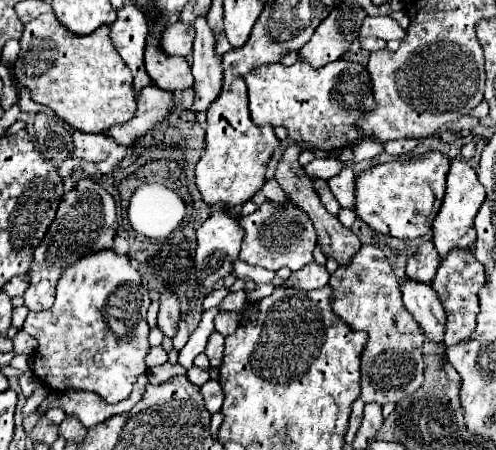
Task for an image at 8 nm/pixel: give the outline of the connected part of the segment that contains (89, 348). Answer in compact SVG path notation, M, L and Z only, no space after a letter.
M102 250L102 252L96 252L96 254L88 254L84 258L80 258L76 264L72 264L70 268L66 268L58 280L58 286L56 286L56 300L54 300L54 306L50 310L44 310L44 312L36 312L36 314L28 314L26 320L24 320L24 326L22 330L28 332L30 336L36 338L38 342L38 350L34 354L34 362L32 362L32 370L34 374L40 378L40 382L44 386L48 386L50 390L56 390L56 392L64 392L64 390L90 390L90 392L96 392L100 398L104 398L106 402L114 404L114 402L120 402L124 400L130 392L132 392L132 386L136 382L136 378L140 374L146 372L146 354L150 350L150 344L148 344L148 322L146 322L146 310L150 306L150 292L146 286L142 286L142 278L138 274L136 268L132 268L130 264L130 258L128 256L118 256L114 250Z

